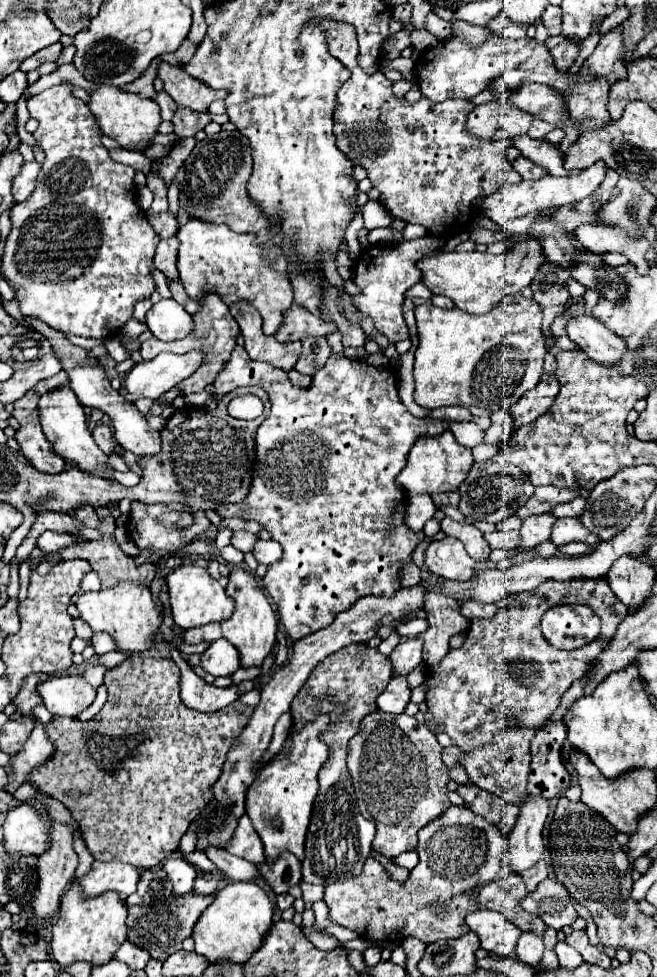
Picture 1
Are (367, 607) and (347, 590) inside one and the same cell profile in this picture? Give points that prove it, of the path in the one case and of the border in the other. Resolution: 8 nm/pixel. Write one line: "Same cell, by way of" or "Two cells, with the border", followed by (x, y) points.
Two cells, with the border (314, 634), (330, 626), (335, 621), (337, 614), (348, 610), (359, 598), (374, 596), (389, 599), (402, 588)

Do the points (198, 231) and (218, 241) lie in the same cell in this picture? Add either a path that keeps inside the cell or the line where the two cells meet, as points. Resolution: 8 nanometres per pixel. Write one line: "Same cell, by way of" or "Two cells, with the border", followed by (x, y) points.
Same cell, by way of (207, 235)

